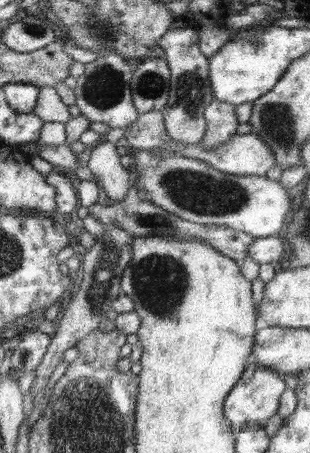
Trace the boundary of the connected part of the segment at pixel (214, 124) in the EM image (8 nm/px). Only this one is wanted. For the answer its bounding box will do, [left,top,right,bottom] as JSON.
[202,99,239,150]

